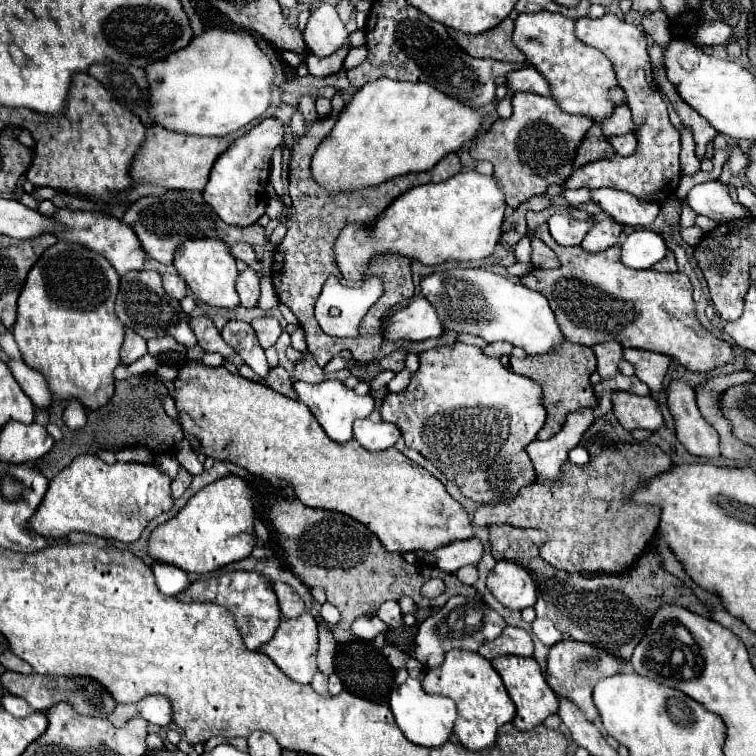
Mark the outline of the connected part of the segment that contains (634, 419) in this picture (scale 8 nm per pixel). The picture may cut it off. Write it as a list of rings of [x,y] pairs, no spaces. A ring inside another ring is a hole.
[[[616,392],[616,394],[612,394],[612,410],[614,410],[614,416],[618,418],[618,422],[626,430],[646,428],[646,430],[654,432],[664,422],[658,402],[652,396]]]

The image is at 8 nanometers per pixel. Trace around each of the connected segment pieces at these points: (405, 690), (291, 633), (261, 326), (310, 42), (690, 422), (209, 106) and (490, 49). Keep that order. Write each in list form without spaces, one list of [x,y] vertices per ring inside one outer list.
[[[408,678],[402,686],[398,686],[390,696],[390,708],[396,724],[410,742],[418,746],[442,746],[450,740],[456,722],[456,704],[448,696],[426,694],[420,686],[420,680]]]
[[[302,614],[292,620],[282,620],[270,642],[260,648],[290,680],[298,684],[310,684],[316,674],[316,652],[318,652],[318,624],[312,614]]]
[[[272,316],[256,318],[254,322],[250,322],[250,326],[254,328],[254,332],[256,332],[258,340],[260,340],[260,346],[262,346],[264,350],[270,348],[270,346],[274,346],[276,340],[278,340],[278,336],[280,336],[280,332],[282,332],[278,320],[272,318]]]
[[[324,2],[318,6],[318,10],[310,14],[310,20],[302,36],[304,36],[308,52],[316,54],[318,58],[324,58],[334,54],[346,42],[348,30],[338,18],[336,8]]]
[[[672,380],[666,388],[666,400],[668,410],[672,410],[676,436],[688,448],[688,452],[694,456],[718,458],[720,456],[718,432],[712,430],[712,424],[708,424],[702,418],[696,406],[694,388],[682,380]]]
[[[210,28],[164,62],[146,66],[146,78],[152,94],[152,122],[182,134],[226,136],[266,112],[274,68],[250,34]]]
[[[506,18],[492,30],[486,30],[476,36],[458,30],[448,30],[448,34],[456,40],[456,44],[462,50],[466,50],[474,58],[492,58],[492,60],[522,64],[526,62],[526,56],[512,44],[512,30],[514,30],[514,22]]]

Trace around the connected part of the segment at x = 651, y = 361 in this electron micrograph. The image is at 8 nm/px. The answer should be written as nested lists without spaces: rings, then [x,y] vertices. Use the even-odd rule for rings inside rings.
[[[626,348],[624,358],[636,368],[636,376],[648,384],[652,394],[658,394],[662,390],[662,380],[672,358],[668,358],[666,354],[656,354],[636,348]]]

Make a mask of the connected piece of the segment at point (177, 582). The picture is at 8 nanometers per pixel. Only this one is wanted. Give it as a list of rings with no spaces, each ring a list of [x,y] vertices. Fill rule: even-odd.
[[[156,560],[152,564],[152,572],[156,576],[156,584],[158,584],[160,592],[166,596],[176,596],[190,584],[188,574],[184,570],[176,568],[172,564],[166,564],[166,562]]]

